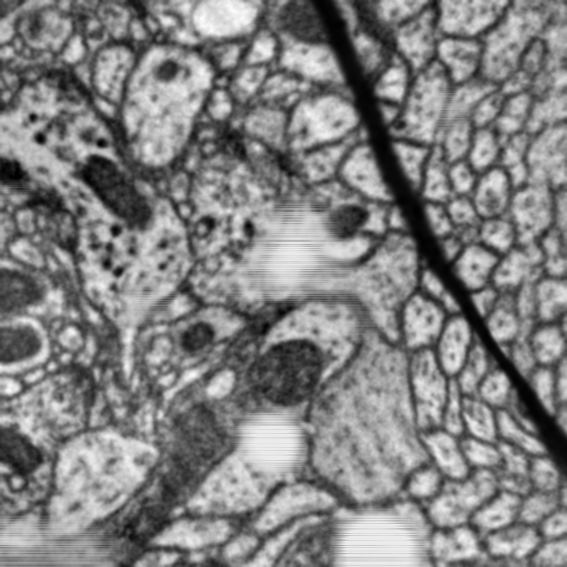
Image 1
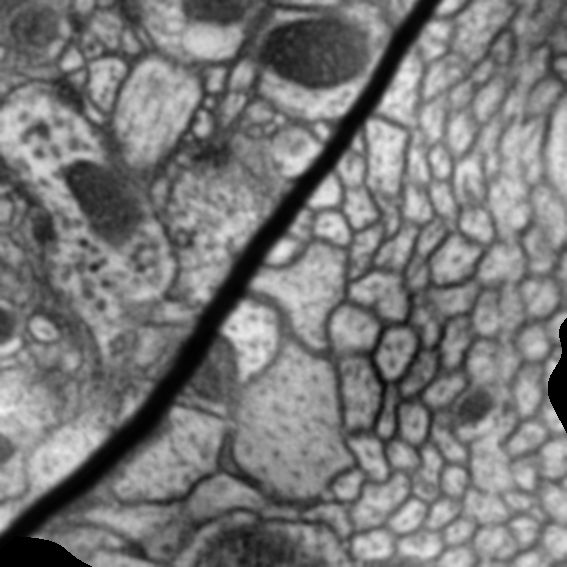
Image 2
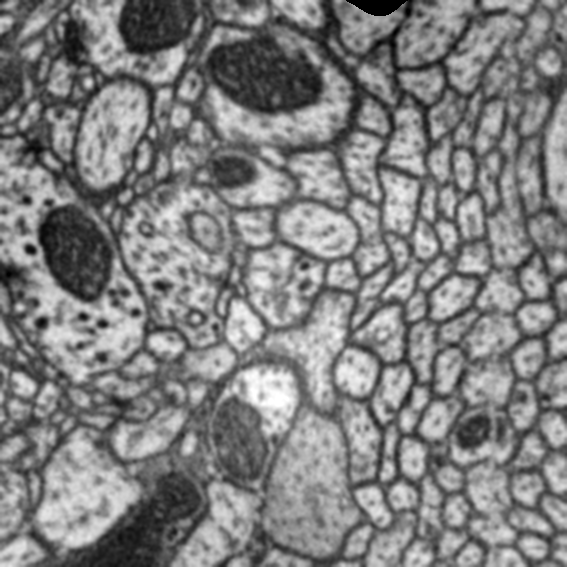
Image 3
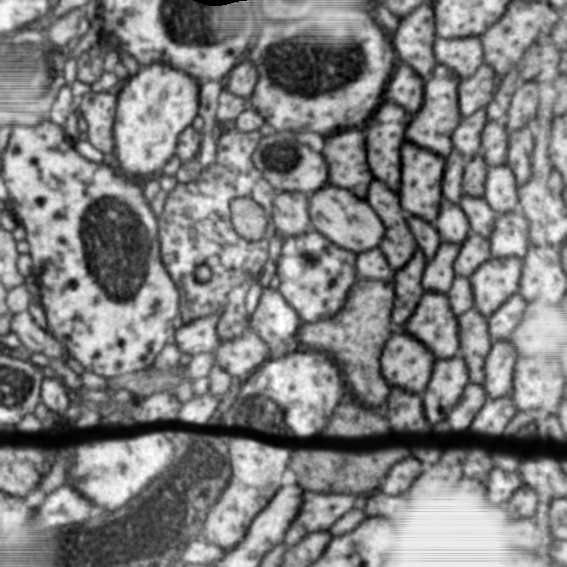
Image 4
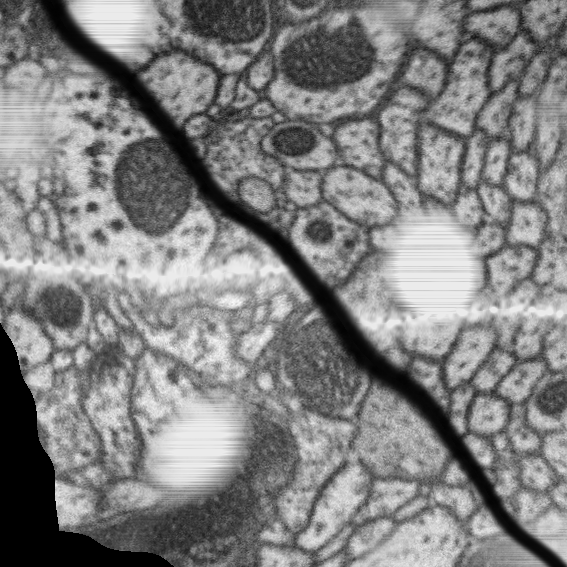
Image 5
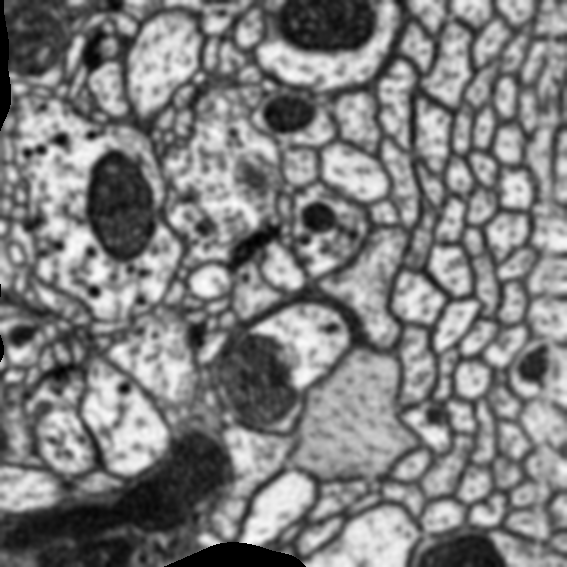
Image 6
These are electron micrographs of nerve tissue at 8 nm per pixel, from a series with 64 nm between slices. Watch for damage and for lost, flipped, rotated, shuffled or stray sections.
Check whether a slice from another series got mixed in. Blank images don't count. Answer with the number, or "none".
none

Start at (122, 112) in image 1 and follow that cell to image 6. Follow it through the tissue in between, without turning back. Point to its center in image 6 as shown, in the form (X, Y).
(167, 48)

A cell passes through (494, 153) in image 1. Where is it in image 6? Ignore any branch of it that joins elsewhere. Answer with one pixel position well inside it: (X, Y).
(505, 95)

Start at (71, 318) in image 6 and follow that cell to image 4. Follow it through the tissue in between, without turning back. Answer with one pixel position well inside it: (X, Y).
(36, 340)

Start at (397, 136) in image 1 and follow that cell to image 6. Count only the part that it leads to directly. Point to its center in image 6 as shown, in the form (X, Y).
(452, 71)

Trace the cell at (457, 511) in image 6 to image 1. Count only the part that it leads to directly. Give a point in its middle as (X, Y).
(459, 546)

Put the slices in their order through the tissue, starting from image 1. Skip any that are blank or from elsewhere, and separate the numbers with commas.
1, 2, 3, 4, 5, 6

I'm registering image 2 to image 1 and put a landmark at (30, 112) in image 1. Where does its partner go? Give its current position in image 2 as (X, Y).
(19, 112)

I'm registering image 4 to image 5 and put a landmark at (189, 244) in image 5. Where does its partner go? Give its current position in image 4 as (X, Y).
(155, 312)

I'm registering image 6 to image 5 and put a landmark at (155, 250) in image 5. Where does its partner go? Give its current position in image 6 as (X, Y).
(129, 272)

